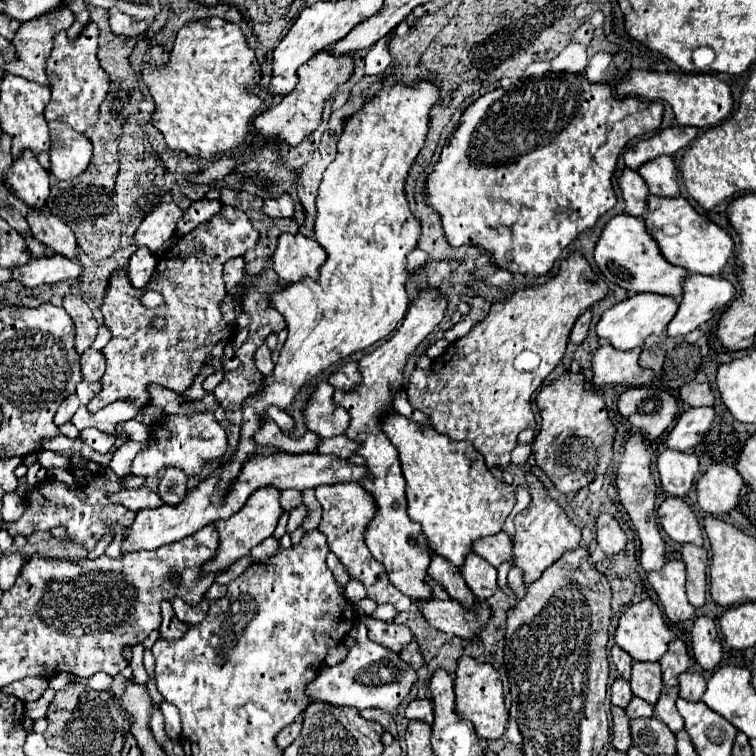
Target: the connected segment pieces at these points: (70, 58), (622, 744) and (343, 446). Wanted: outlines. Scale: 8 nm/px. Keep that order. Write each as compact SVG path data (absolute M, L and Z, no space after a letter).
M89 21L87 27L83 29L83 35L79 35L79 39L73 39L73 41L67 39L65 31L55 33L55 47L53 47L51 55L47 57L47 77L49 77L49 87L51 87L51 101L44 109L44 117L47 122L53 121L53 119L65 121L79 133L83 133L87 127L93 127L99 117L99 105L109 91L109 77L101 69L99 59L97 59L97 25L93 21Z
M611 707L613 715L613 735L611 735L611 745L617 751L627 751L631 747L631 733L629 733L629 717L625 715L623 709Z
M345 435L319 439L319 445L317 445L317 453L321 453L321 455L337 455L341 459L349 459L355 453L355 449L357 449L357 443L353 443Z

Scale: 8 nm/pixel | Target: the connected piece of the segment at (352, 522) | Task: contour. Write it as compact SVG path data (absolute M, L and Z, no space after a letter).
M359 483L323 485L323 487L315 489L315 495L323 507L323 519L319 523L319 531L325 533L329 549L343 563L349 577L359 579L367 589L367 597L373 599L377 605L391 603L395 607L395 611L407 611L411 607L411 599L391 585L391 581L387 579L385 567L381 567L381 563L377 559L373 559L367 545L363 543L365 527L367 527L369 519L375 517L375 503L373 503L371 495L363 487L359 487Z

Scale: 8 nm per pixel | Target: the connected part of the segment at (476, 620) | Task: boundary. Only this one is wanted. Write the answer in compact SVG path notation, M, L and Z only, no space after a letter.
M427 577L427 585L431 587L431 597L427 601L419 601L417 607L427 619L427 623L447 635L459 635L463 639L471 639L477 635L483 625L489 621L489 607L475 603L469 611L465 607L459 607L457 601L453 601L447 591L431 581Z

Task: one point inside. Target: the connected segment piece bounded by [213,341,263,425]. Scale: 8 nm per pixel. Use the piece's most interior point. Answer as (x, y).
(237, 385)

